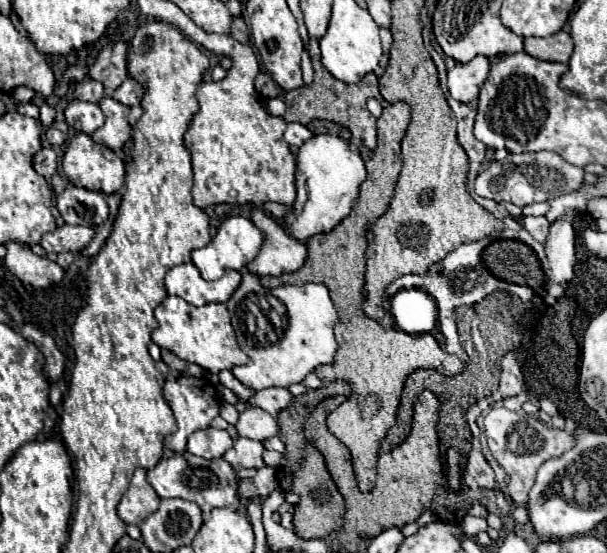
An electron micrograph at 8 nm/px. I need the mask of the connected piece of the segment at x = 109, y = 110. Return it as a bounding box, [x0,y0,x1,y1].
[90,97,130,155]

